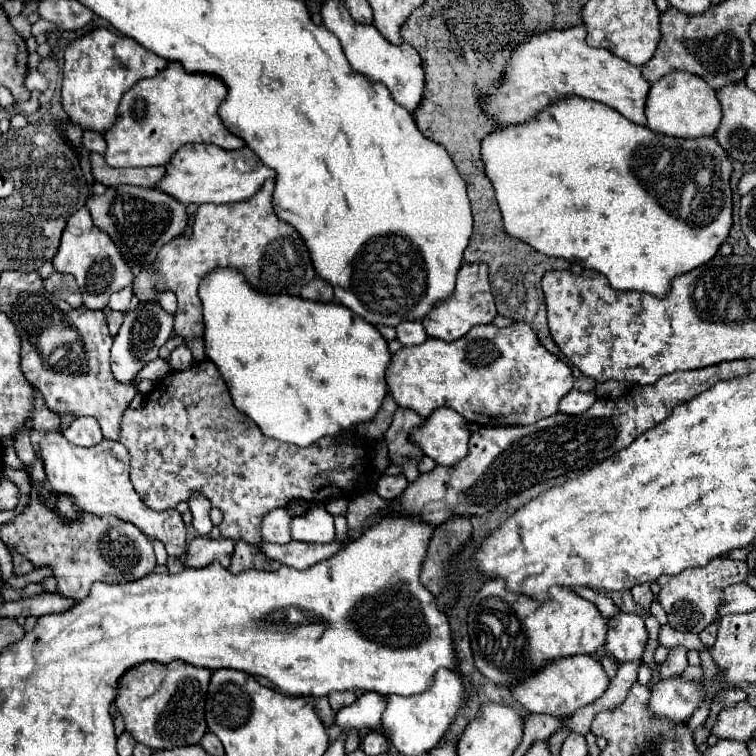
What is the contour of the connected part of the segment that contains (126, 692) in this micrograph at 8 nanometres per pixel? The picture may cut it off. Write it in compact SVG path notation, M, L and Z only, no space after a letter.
M145 661L129 669L117 685L115 705L125 719L127 731L137 743L157 749L175 749L195 745L207 731L205 725L205 695L211 671L189 665L185 661L171 661L169 665Z

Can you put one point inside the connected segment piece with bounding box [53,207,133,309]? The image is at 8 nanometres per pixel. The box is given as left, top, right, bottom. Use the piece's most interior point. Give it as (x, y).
(88, 254)

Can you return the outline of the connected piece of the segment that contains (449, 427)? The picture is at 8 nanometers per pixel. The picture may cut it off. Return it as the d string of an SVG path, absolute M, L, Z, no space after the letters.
M451 409L433 411L433 415L411 433L411 439L435 459L437 465L455 465L467 457L471 429L469 423Z

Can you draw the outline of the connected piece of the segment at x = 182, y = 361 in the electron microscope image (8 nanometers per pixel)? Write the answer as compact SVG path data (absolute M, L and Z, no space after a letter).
M185 345L177 347L169 357L169 365L171 365L173 371L181 371L181 369L191 367L193 365L193 355L191 355L189 347L185 347Z

